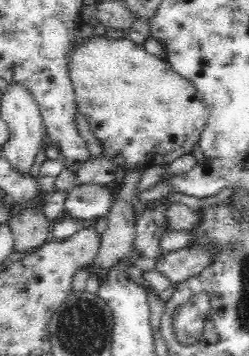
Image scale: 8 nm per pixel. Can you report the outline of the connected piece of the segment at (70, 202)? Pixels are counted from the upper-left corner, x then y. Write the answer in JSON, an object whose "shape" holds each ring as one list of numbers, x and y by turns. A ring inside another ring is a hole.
{"shape":[[94,182,78,184,69,192,65,200,65,216,80,220,99,219,113,210,115,199,107,187]]}

